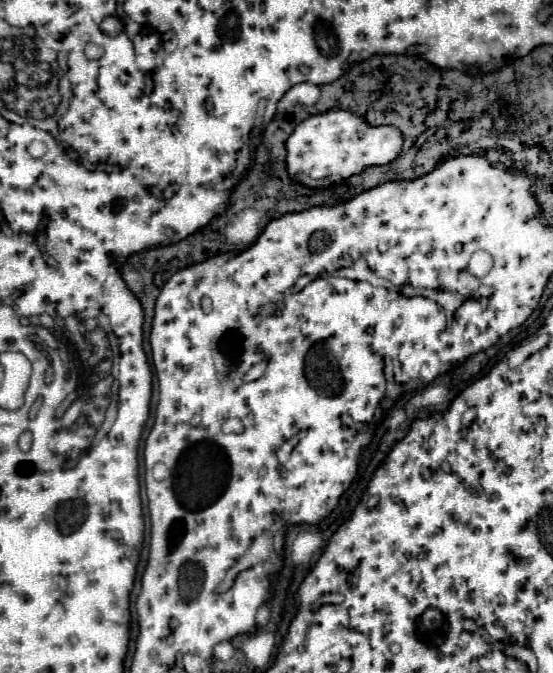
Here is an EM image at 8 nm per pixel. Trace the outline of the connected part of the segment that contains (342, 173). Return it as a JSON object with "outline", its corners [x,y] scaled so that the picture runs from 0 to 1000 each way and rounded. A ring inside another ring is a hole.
{"outline":[[[593,163],[542,181],[517,208],[517,253],[521,262],[553,259],[564,267],[586,267],[593,262],[633,264],[658,256],[669,247],[694,247],[712,241],[729,218],[729,202],[712,187],[673,187],[658,172],[629,163]]]}

